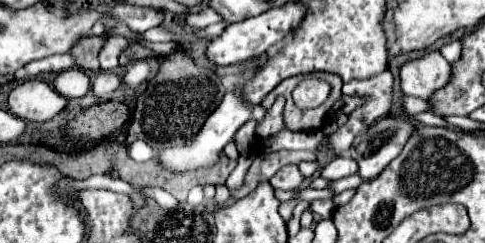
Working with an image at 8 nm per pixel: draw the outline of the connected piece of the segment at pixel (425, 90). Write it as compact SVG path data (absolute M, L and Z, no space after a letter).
M440 51L426 53L424 57L406 61L400 67L400 89L404 95L428 99L432 91L444 87L450 81L450 63Z

